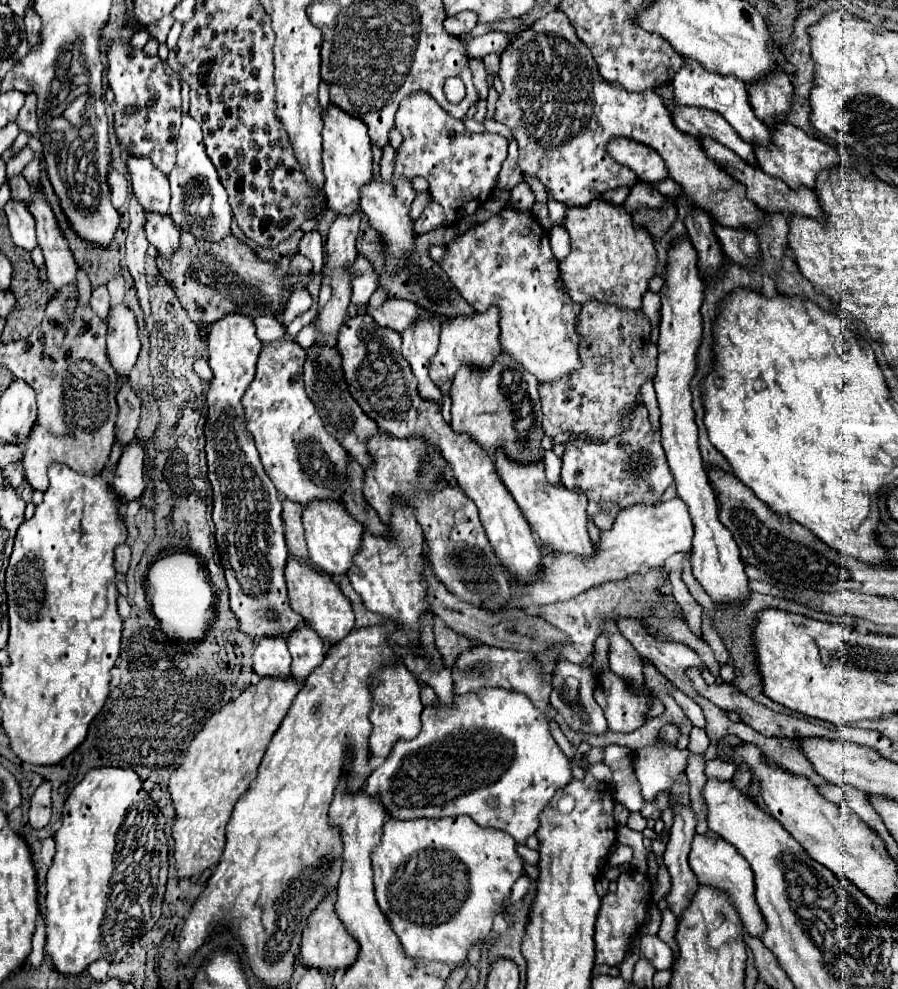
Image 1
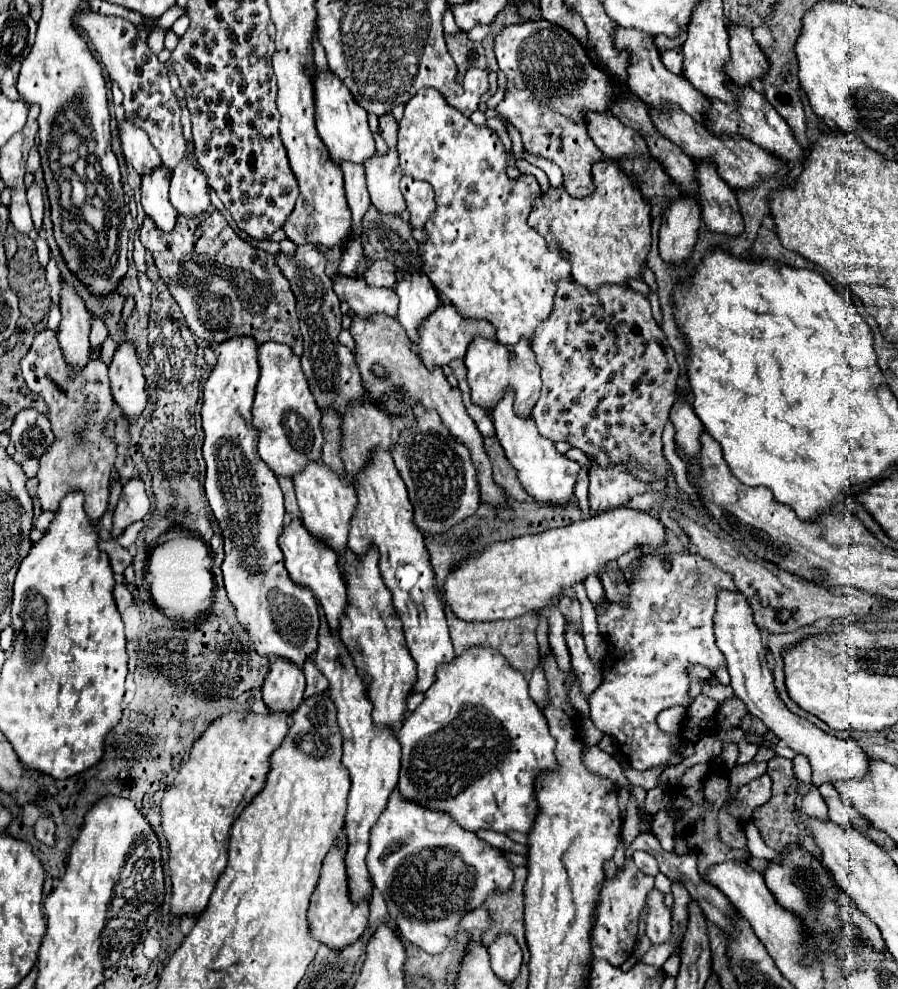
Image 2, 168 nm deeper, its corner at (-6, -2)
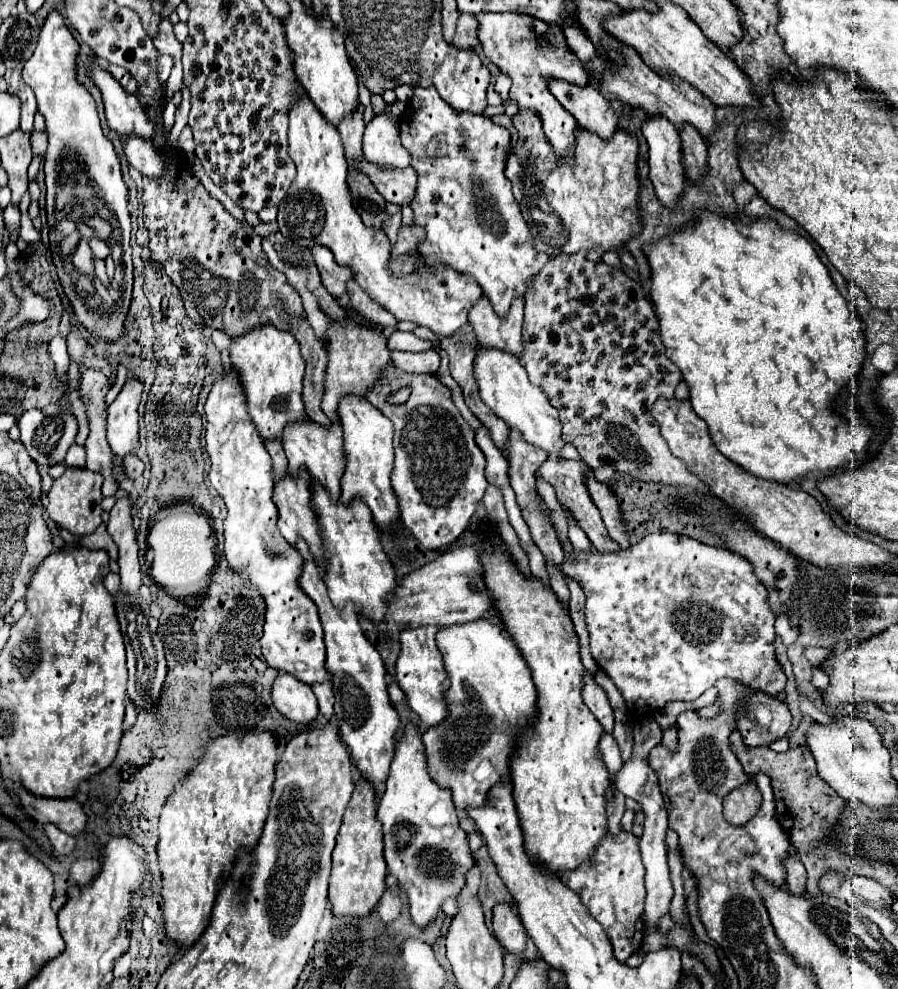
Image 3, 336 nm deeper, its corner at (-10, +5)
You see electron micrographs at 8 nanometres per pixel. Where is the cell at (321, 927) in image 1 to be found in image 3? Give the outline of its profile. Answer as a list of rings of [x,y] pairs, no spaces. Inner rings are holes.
[[[359,779],[355,783],[353,797],[347,805],[343,825],[337,835],[337,845],[333,849],[333,871],[329,877],[329,903],[331,913],[335,917],[367,917],[381,895],[385,893],[385,877],[387,865],[383,859],[383,839],[381,839],[381,823],[375,817],[377,799],[373,787]]]

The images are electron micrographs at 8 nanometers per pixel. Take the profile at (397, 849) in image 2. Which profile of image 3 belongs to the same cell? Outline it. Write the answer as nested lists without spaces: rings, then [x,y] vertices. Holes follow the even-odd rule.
[[[407,725],[405,737],[397,743],[377,819],[383,823],[387,871],[399,881],[409,899],[411,921],[419,929],[427,929],[443,915],[443,903],[449,897],[459,897],[467,871],[477,863],[469,849],[467,833],[459,827],[451,791],[437,787],[425,769],[421,733],[413,725]]]

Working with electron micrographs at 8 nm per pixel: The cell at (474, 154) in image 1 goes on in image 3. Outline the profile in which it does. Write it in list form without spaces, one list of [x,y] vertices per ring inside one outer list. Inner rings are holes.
[[[415,87],[415,95],[401,117],[399,129],[403,147],[411,153],[411,163],[419,175],[411,209],[415,213],[415,225],[425,229],[425,241],[419,245],[425,265],[431,269],[445,265],[461,275],[473,277],[483,289],[483,295],[491,301],[495,313],[505,317],[513,299],[525,297],[531,279],[537,277],[541,267],[551,259],[551,255],[535,249],[529,223],[525,223],[519,203],[513,197],[511,183],[505,177],[505,159],[509,157],[511,143],[509,131],[495,125],[485,115],[473,115],[449,107],[449,103],[437,95],[435,87]]]

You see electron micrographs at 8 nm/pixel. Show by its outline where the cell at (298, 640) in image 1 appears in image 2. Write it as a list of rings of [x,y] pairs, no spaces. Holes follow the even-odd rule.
[[[309,660],[305,662],[303,666],[303,674],[307,678],[307,688],[305,688],[305,698],[311,698],[311,696],[317,696],[317,694],[323,694],[327,690],[327,678],[315,668],[315,662]]]

